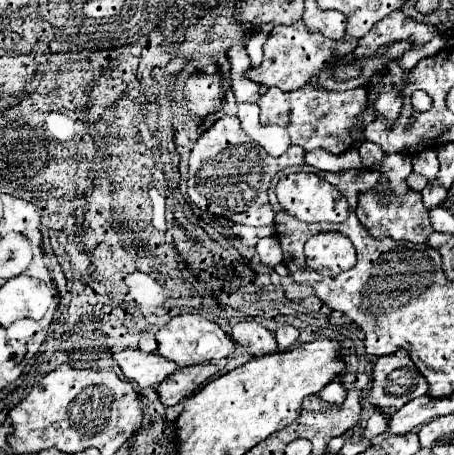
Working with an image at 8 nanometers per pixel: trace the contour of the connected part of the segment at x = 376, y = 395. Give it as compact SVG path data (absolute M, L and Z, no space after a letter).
M399 349L391 355L377 359L377 363L373 367L373 383L365 397L387 419L391 419L391 415L395 415L395 411L399 411L399 407L403 407L405 403L409 403L415 397L427 395L427 389L429 389L429 385L427 385L425 377L419 373L419 369L415 367L415 363L409 359L409 353L405 349Z

